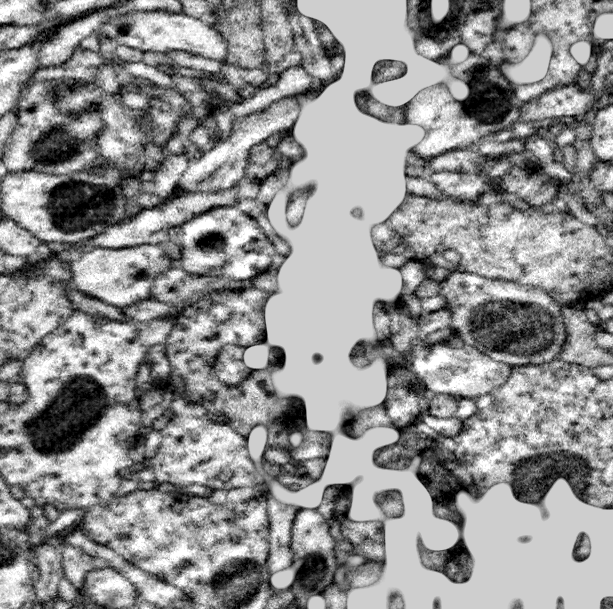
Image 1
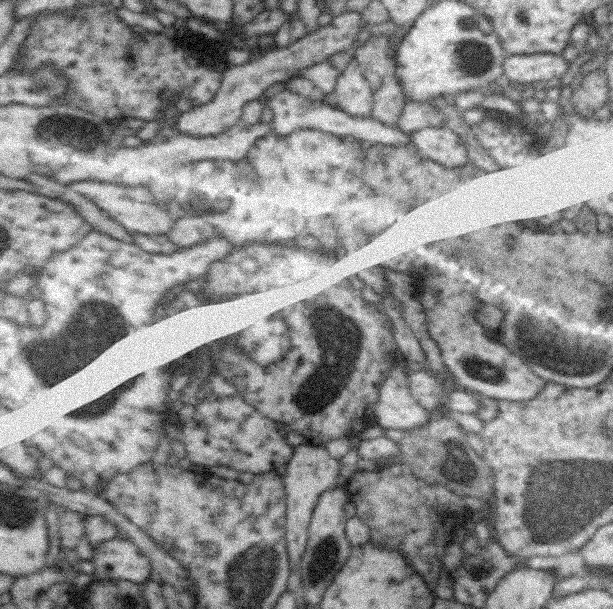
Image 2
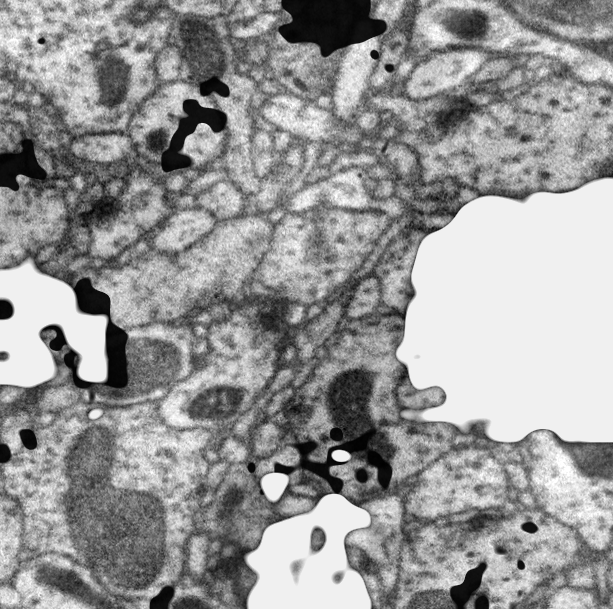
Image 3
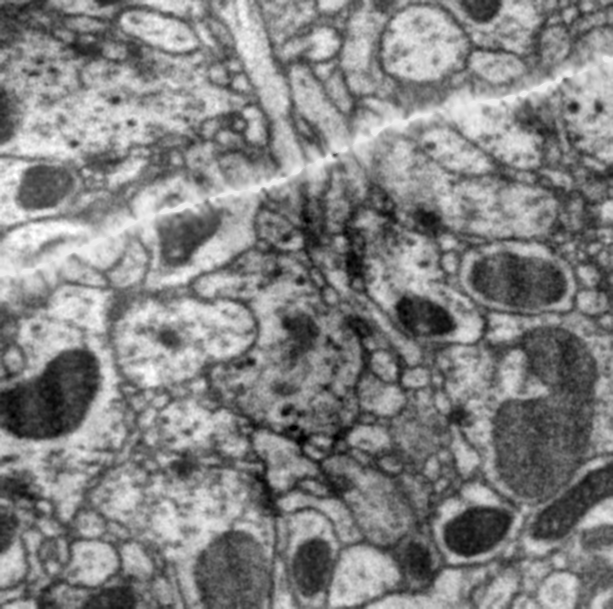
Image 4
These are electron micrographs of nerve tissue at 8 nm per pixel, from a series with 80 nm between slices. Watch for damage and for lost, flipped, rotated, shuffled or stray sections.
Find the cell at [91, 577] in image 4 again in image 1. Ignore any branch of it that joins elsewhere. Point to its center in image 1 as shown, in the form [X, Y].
[108, 587]

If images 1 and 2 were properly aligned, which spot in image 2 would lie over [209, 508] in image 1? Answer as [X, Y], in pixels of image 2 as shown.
[234, 490]

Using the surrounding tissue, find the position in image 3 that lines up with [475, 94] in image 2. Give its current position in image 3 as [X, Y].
[158, 174]

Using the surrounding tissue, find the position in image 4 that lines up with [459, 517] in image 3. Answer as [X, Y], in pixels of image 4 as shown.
[201, 460]

